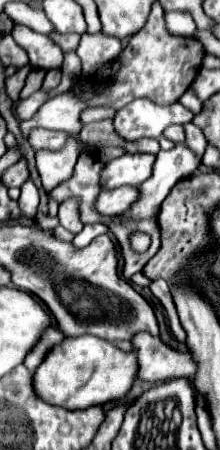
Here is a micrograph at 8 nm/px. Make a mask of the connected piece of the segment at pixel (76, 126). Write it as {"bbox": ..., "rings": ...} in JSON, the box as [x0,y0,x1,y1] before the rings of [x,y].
{"bbox":[20,91,84,141],"rings":[[[66,91],[66,93],[56,95],[50,101],[46,101],[30,121],[22,121],[20,133],[22,133],[24,141],[28,141],[28,131],[32,131],[36,127],[78,135],[82,129],[82,125],[80,125],[82,109],[84,109],[84,101],[76,99],[72,95],[72,91]]]}

